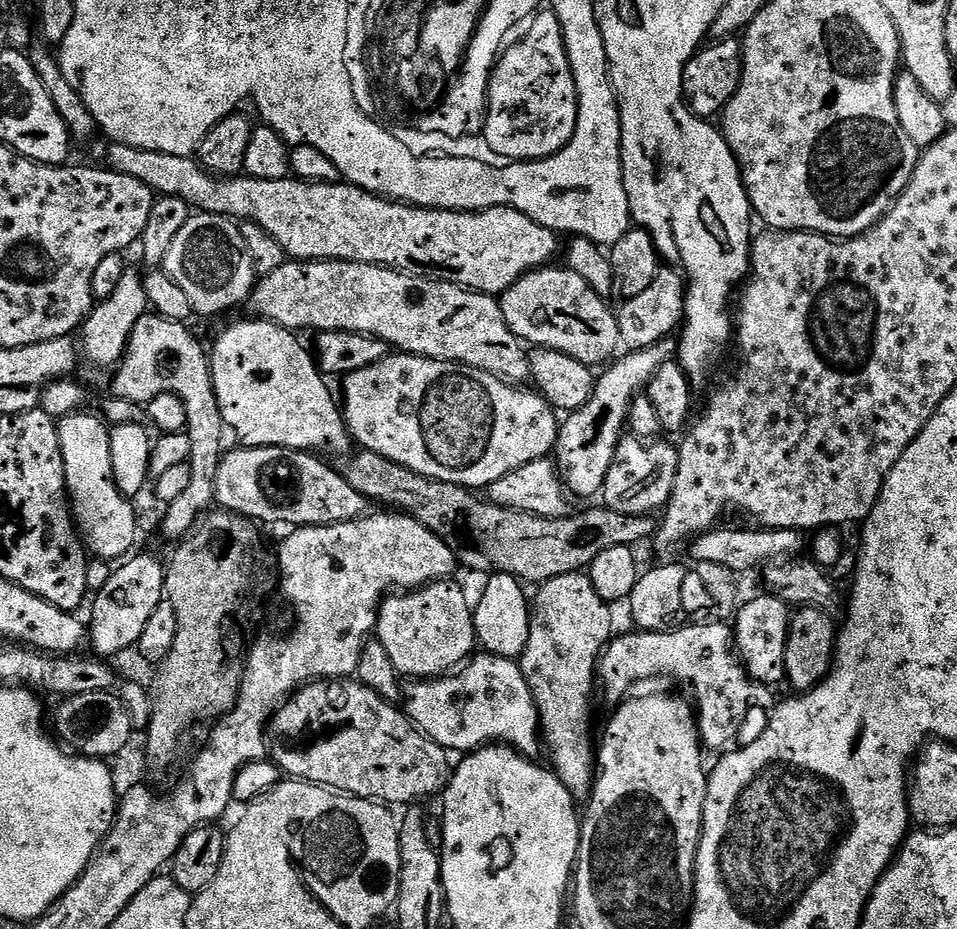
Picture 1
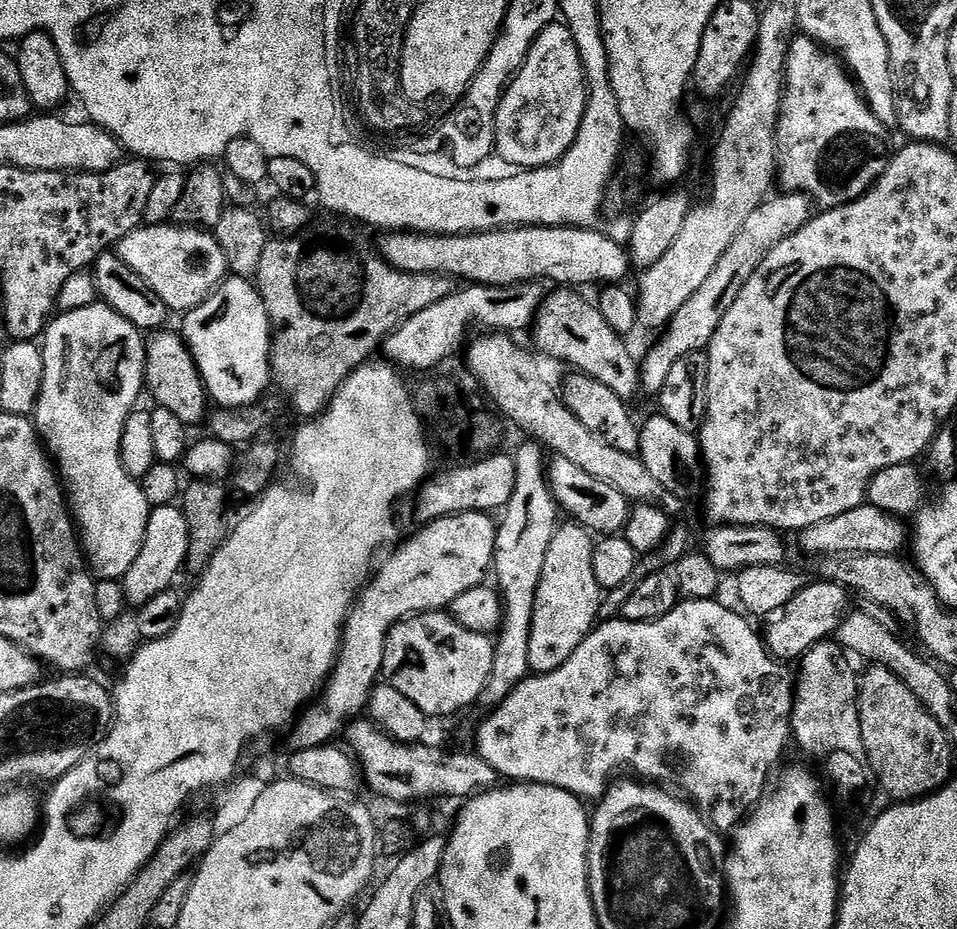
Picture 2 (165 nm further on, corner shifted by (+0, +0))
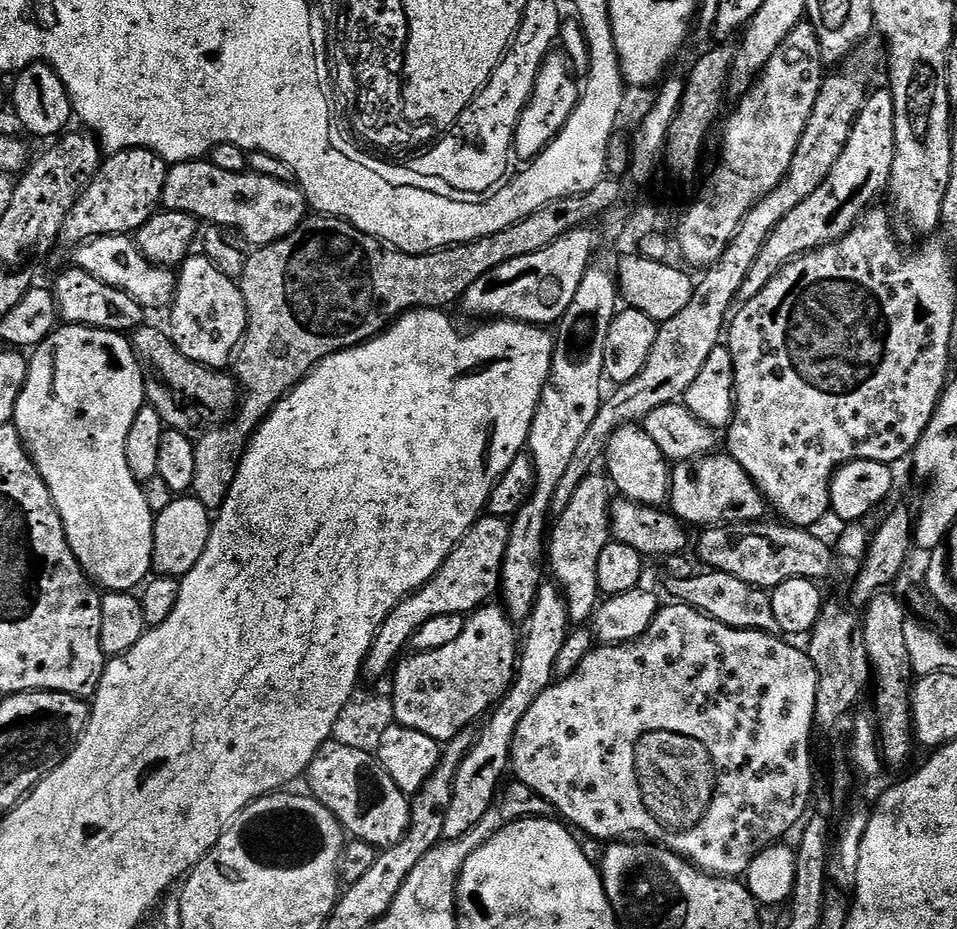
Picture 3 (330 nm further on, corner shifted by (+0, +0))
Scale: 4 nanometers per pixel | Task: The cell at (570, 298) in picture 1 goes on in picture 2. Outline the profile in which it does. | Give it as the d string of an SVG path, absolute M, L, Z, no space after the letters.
M560 286L552 291L540 303L530 328L530 333L536 339L535 347L553 362L564 366L573 364L571 367L575 371L593 376L602 382L602 386L610 386L610 390L614 390L614 394L625 402L632 402L636 395L641 395L640 364L624 345L625 337L615 332L606 318L602 318L599 307L593 301L591 304L586 297L576 293L579 291L568 286Z

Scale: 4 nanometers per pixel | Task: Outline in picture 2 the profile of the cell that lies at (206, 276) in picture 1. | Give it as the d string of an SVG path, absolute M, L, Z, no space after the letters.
M141 226L120 240L118 255L172 314L183 314L201 304L229 275L222 246L211 231L203 228Z

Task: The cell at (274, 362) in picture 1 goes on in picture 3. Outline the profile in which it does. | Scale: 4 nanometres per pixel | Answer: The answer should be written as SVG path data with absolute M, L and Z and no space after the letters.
M190 254L184 263L179 265L176 278L176 296L170 305L172 312L172 328L170 335L174 346L186 358L190 358L199 364L205 364L207 368L217 370L225 367L224 363L233 359L234 353L240 347L240 340L244 337L244 331L248 325L246 318L246 302L242 298L242 290L239 283L233 277L222 274L214 262L210 262L203 254Z

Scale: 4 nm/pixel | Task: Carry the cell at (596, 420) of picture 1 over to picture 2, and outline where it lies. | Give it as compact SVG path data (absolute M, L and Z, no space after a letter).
M784 192L780 196L776 195L769 195L758 206L758 210L754 210L754 214L746 218L742 230L738 230L738 234L734 234L734 242L726 246L726 254L722 254L718 266L714 266L710 273L710 278L706 278L705 284L689 298L686 306L682 306L682 310L674 314L668 327L663 329L661 336L664 337L645 354L644 360L642 356L640 382L643 391L649 392L652 398L659 397L670 369L674 367L674 362L678 362L678 358L707 349L708 343L714 338L714 330L718 330L722 318L726 318L726 310L734 306L734 298L742 294L742 286L750 282L750 274L754 274L754 270L762 266L766 254L770 254L770 250L774 250L778 242L790 238L790 234L798 234L798 230L802 230L802 226L806 226L806 222L812 219L814 204L805 193Z

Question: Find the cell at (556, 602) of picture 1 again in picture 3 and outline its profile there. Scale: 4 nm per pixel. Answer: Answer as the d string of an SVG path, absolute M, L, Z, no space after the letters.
M589 474L586 479L580 483L578 490L574 490L570 503L566 505L566 510L555 517L554 523L550 528L550 535L546 540L546 560L550 565L550 572L554 577L555 583L564 594L564 601L568 607L568 619L573 625L584 626L591 621L596 612L596 606L602 599L602 593L598 586L598 558L602 550L610 542L610 533L612 530L612 521L610 519L610 505L614 499L613 489L610 487L610 481L607 475Z

